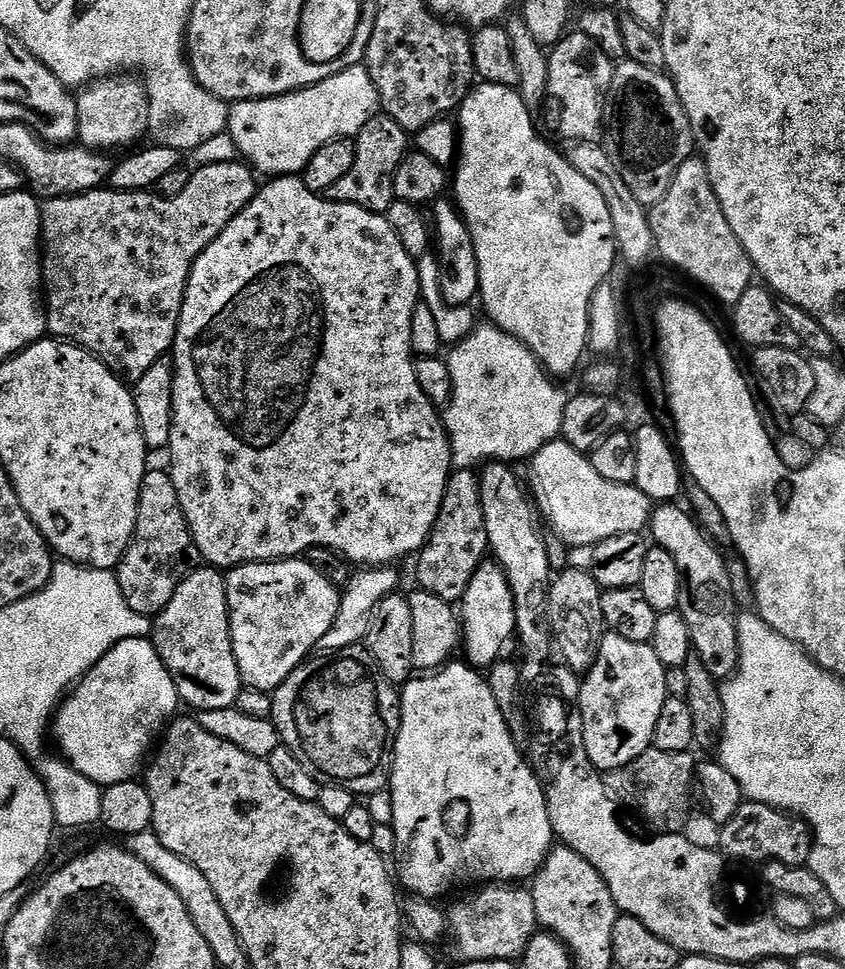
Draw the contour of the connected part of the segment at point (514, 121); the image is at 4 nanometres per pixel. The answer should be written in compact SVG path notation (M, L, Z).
M477 83L458 109L458 159L455 161L454 188L456 197L454 203L466 226L470 230L470 238L474 238L474 254L478 254L478 278L480 279L479 299L484 299L484 312L489 321L501 328L506 334L518 339L536 356L538 363L544 368L548 376L568 376L576 367L581 367L580 359L584 351L589 351L588 343L588 315L594 294L601 284L609 279L612 263L617 263L618 249L614 234L614 221L610 219L610 209L606 207L606 198L569 162L563 151L555 152L542 137L536 133L536 124L532 121L533 113L524 105L516 88L507 88L497 84Z

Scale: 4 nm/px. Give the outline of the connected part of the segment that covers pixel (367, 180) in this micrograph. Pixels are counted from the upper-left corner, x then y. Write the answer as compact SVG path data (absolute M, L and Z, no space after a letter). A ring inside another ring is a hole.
M377 114L370 122L366 122L366 126L362 126L362 130L354 137L354 143L354 166L350 166L349 172L334 182L334 186L330 186L327 199L335 200L337 204L362 206L371 212L387 213L394 199L394 174L410 151L409 133L404 132L402 126L398 126L398 122L390 117Z

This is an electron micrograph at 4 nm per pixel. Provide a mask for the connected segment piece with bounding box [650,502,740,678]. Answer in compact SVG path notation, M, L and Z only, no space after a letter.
M664 502L653 507L650 521L650 536L655 547L666 550L674 558L680 575L680 606L678 611L690 626L692 651L717 678L731 677L740 661L736 618L738 609L731 593L730 579L726 572L727 559L704 537L702 529L688 512L679 508L679 503Z

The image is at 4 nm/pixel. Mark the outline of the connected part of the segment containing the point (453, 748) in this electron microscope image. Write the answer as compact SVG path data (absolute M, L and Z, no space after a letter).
M449 662L439 670L433 670L427 674L417 675L415 678L408 681L403 685L400 692L400 729L396 735L396 751L392 754L392 774L390 777L390 791L392 793L392 805L394 806L394 818L392 819L392 829L396 835L396 851L394 853L395 859L400 859L400 876L398 872L398 884L401 889L404 888L406 893L411 894L413 897L424 897L428 901L435 901L436 896L444 896L451 890L455 884L468 884L472 883L472 886L483 886L489 882L524 882L529 878L536 875L536 871L544 865L544 859L547 858L548 853L552 851L554 847L554 837L552 835L552 827L550 826L550 814L548 813L548 797L546 795L545 785L535 776L533 765L529 763L526 756L523 756L521 749L517 747L514 735L508 729L506 722L503 720L502 712L498 708L498 702L494 698L494 694L490 690L487 679L477 669L469 666L467 663L461 662Z

